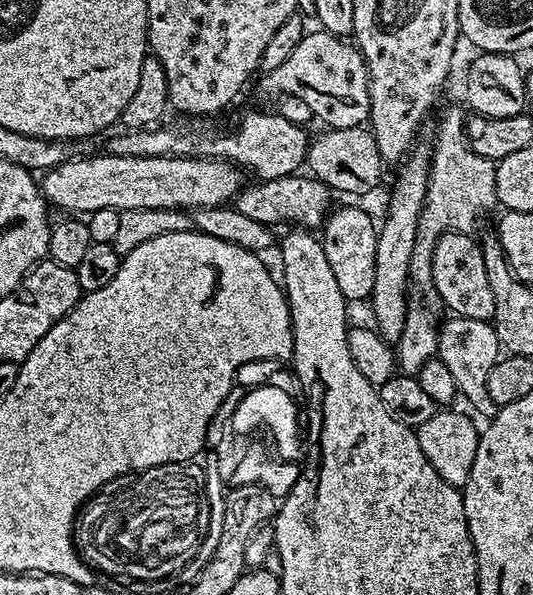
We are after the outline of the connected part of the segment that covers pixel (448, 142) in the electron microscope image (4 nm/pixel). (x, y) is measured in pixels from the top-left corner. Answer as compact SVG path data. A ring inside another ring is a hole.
M457 106L449 107L439 122L439 130L435 146L431 148L431 164L429 186L426 188L426 198L417 224L417 238L414 239L413 255L409 258L409 278L407 279L407 302L405 327L401 338L395 342L396 365L398 371L405 376L418 377L421 366L434 359L438 353L439 330L443 322L446 308L441 294L438 293L436 283L433 282L432 256L436 242L447 232L470 233L481 212L489 211L498 205L496 198L496 163L474 154L468 145L467 135L464 133L466 113Z

